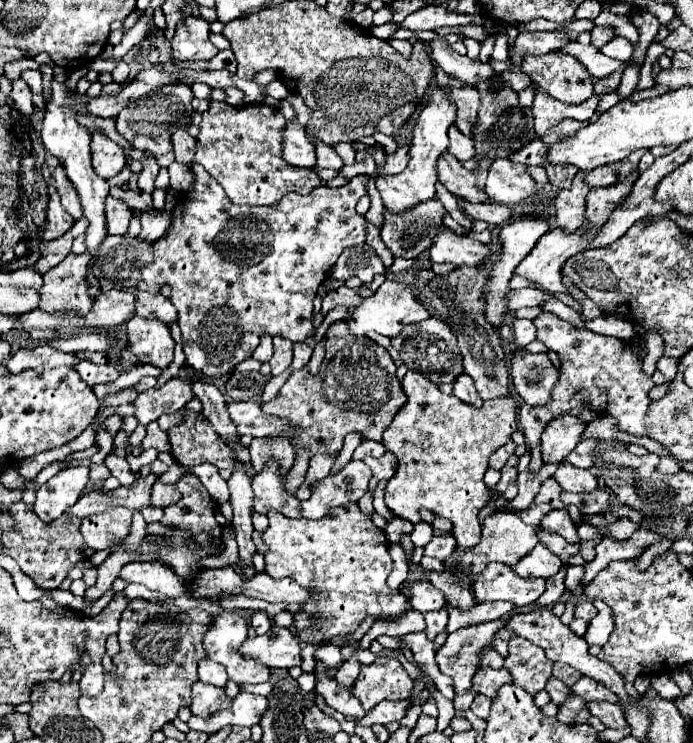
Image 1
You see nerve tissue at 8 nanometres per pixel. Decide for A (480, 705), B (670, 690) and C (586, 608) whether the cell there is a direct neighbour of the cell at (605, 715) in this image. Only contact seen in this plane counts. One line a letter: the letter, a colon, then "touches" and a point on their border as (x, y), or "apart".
A: apart
B: apart
C: apart

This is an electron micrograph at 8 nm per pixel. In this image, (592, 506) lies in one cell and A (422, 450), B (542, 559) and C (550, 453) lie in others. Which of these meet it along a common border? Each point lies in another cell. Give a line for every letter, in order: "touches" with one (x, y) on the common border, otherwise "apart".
A: apart
B: apart
C: apart

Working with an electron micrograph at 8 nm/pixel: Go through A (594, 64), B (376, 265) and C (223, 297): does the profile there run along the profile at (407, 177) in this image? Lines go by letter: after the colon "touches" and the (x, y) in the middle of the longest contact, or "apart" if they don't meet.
A: apart
B: apart
C: touches (403, 169)

